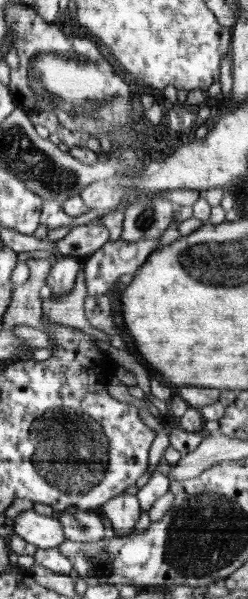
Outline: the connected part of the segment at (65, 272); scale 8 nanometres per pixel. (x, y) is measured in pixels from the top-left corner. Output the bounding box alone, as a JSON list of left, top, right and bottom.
[46,256,82,295]

